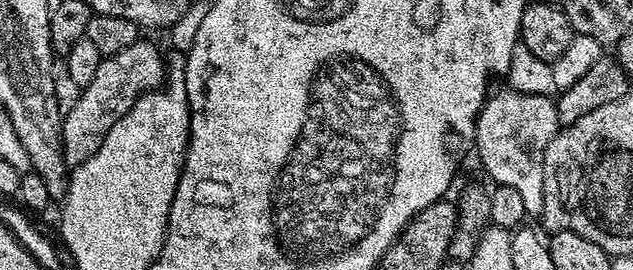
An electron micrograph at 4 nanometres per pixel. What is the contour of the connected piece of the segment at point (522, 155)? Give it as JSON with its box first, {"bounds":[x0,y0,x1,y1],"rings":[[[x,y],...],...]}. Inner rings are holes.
{"bounds":[474,89,560,216],"rings":[[[510,89],[494,95],[495,92],[484,102],[475,121],[474,150],[479,150],[479,159],[483,162],[488,177],[492,179],[492,184],[517,189],[528,216],[542,216],[543,202],[547,200],[543,176],[545,149],[549,149],[547,136],[560,126],[555,99],[550,95],[530,95]],[[523,135],[527,139],[541,138],[540,143],[526,143]]]}

